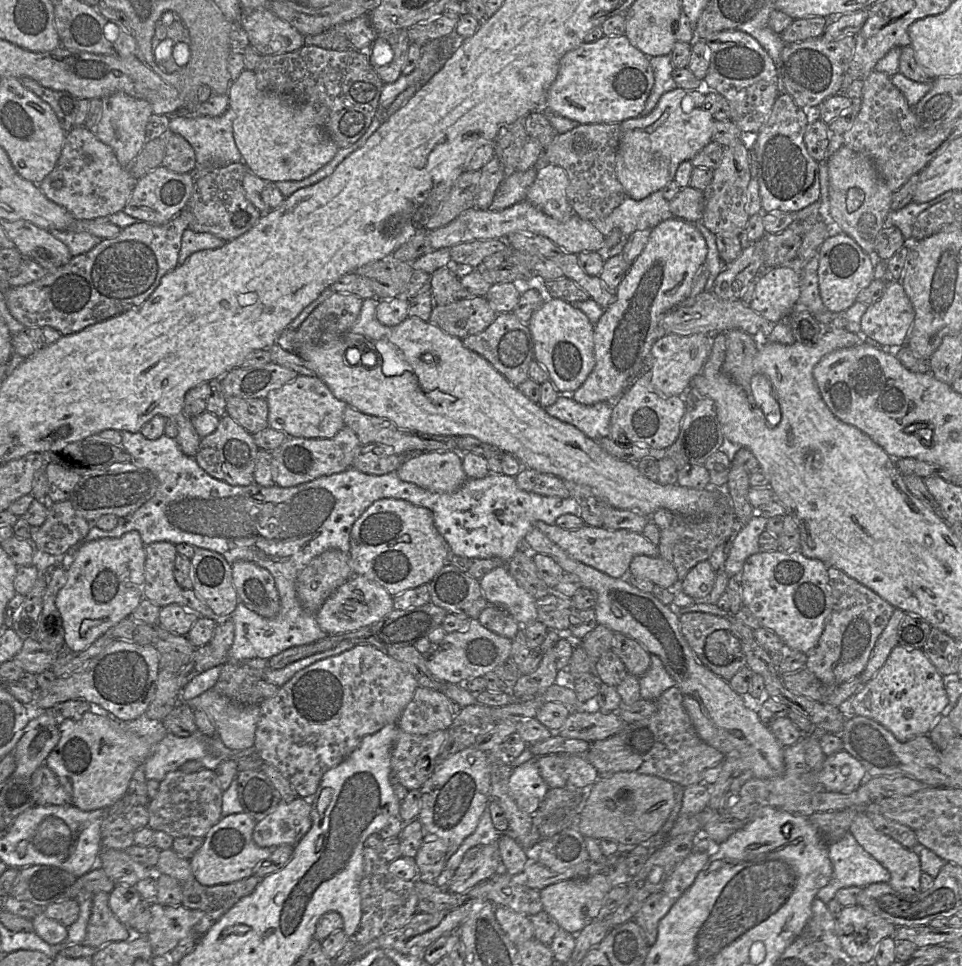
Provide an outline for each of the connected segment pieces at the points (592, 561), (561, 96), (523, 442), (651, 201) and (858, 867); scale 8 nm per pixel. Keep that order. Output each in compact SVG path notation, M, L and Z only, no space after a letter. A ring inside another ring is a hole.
M536 521L534 527L544 533L573 559L614 578L626 578L629 565L635 556L658 556L658 547L655 544L644 537L642 533L627 529L610 530L603 526L595 527L586 524L578 529L563 529L543 521Z
M625 35L621 36L603 36L592 43L581 43L578 47L567 52L561 59L559 64L558 74L556 79L548 89L545 107L551 109L553 112L566 117L578 124L614 124L621 123L627 119L636 118L640 116L645 107L646 100L654 84L654 74L650 64L650 58L643 54L639 49L634 47Z
M368 298L363 300L359 317L351 328L345 333L327 342L300 344L298 348L298 355L313 365L316 376L318 376L329 387L336 398L345 402L348 406L351 406L365 414L386 418L395 423L398 427L417 431L423 434L475 437L482 442L498 447L504 453L514 456L523 465L523 467L554 475L563 480L569 480L589 486L601 497L603 497L613 508L634 510L649 518L651 518L652 514L659 508L666 508L674 515L683 516L687 519L702 520L711 515L720 515L723 512L723 506L731 506L730 498L724 492L723 488L707 487L702 490L697 490L682 487L678 484L661 485L657 482L649 480L638 471L636 465L610 455L604 449L602 449L602 447L595 440L587 437L573 425L562 422L561 420L550 416L545 409L539 405L539 403L532 402L529 398L527 398L519 391L517 387L513 386L501 373L499 373L485 358L465 347L460 338L452 336L430 321L423 321L418 317L409 316L400 324L391 327L381 324L376 316L376 307L378 302L379 299L377 298ZM353 347L361 348L363 351L362 356L366 351L375 352L378 357L378 363L373 367L367 367L363 364L349 364L346 359L346 352L349 348Z
M661 190L640 201L626 197L605 218L590 221L604 236L614 228L618 228L622 235L629 236L637 230L652 229L660 222L674 217L669 202Z
M850 832L829 846L829 858L833 866L832 878L816 896L825 904L834 899L842 888L864 888L874 883L889 882L888 870L865 851Z

